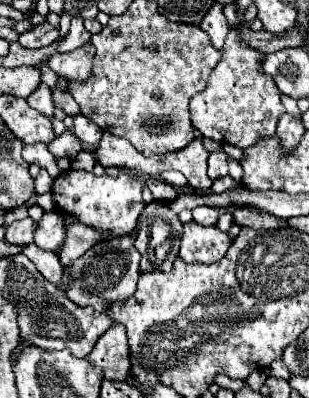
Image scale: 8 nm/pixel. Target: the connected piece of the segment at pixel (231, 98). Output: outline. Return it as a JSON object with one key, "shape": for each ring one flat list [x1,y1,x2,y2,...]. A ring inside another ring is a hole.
{"shape":[[230,25,230,33,224,43,224,55,210,73,206,89,190,99,190,119,202,137,214,139,222,145,230,143,246,149,264,137,274,137,276,123,286,109,280,101,282,93,274,79,262,71,266,53,252,49,246,41,242,41,240,31,242,29,236,25]]}

